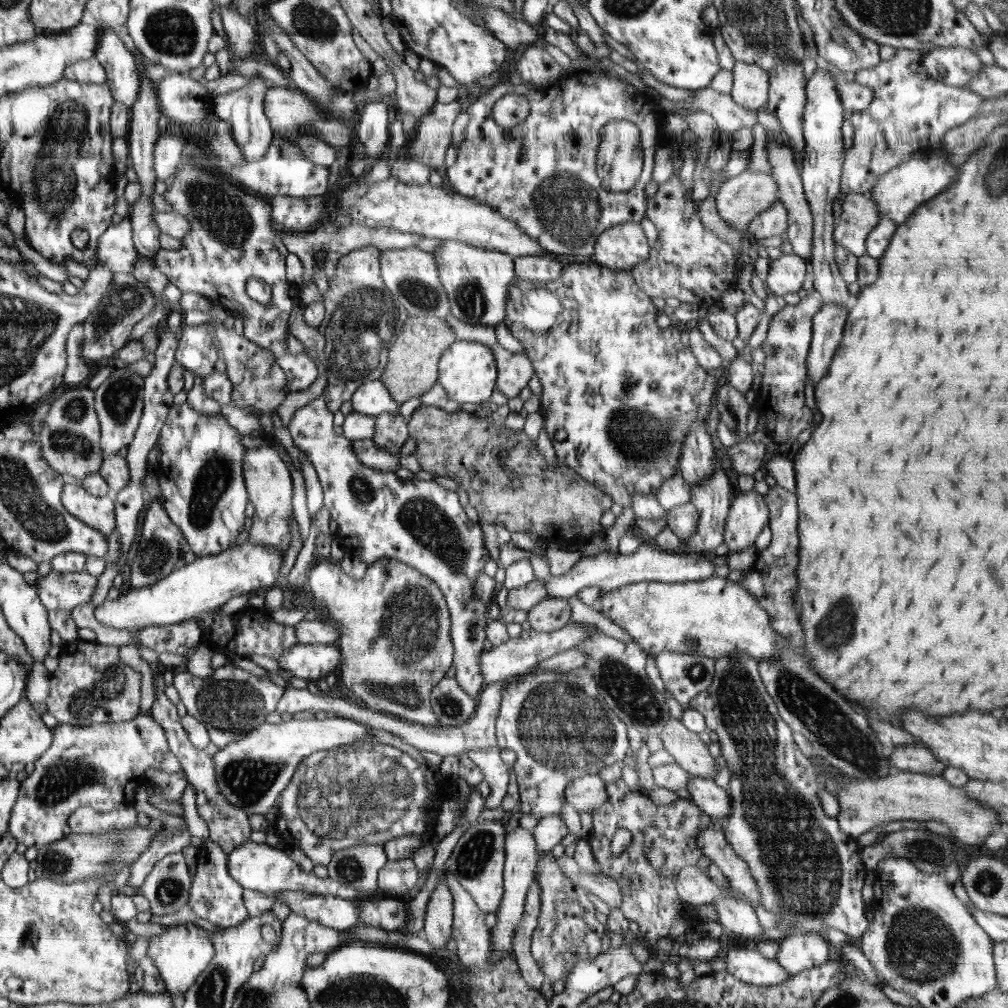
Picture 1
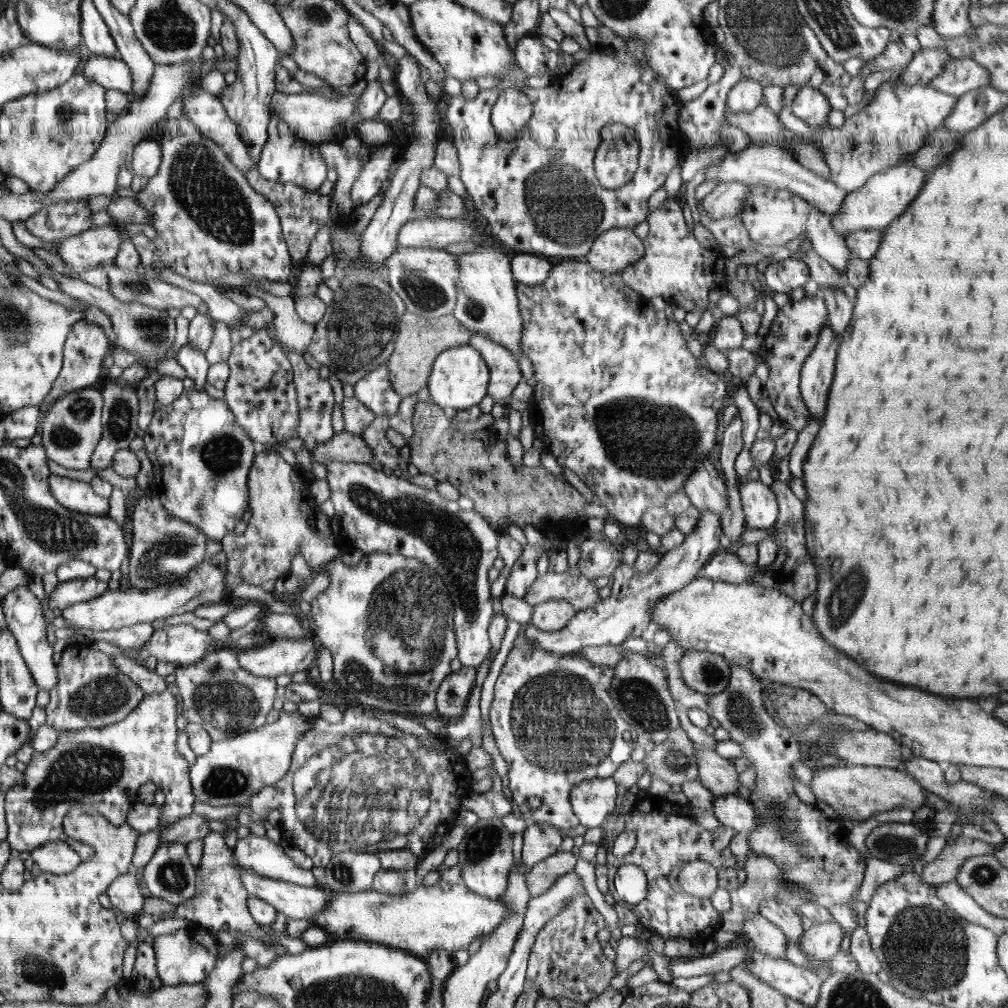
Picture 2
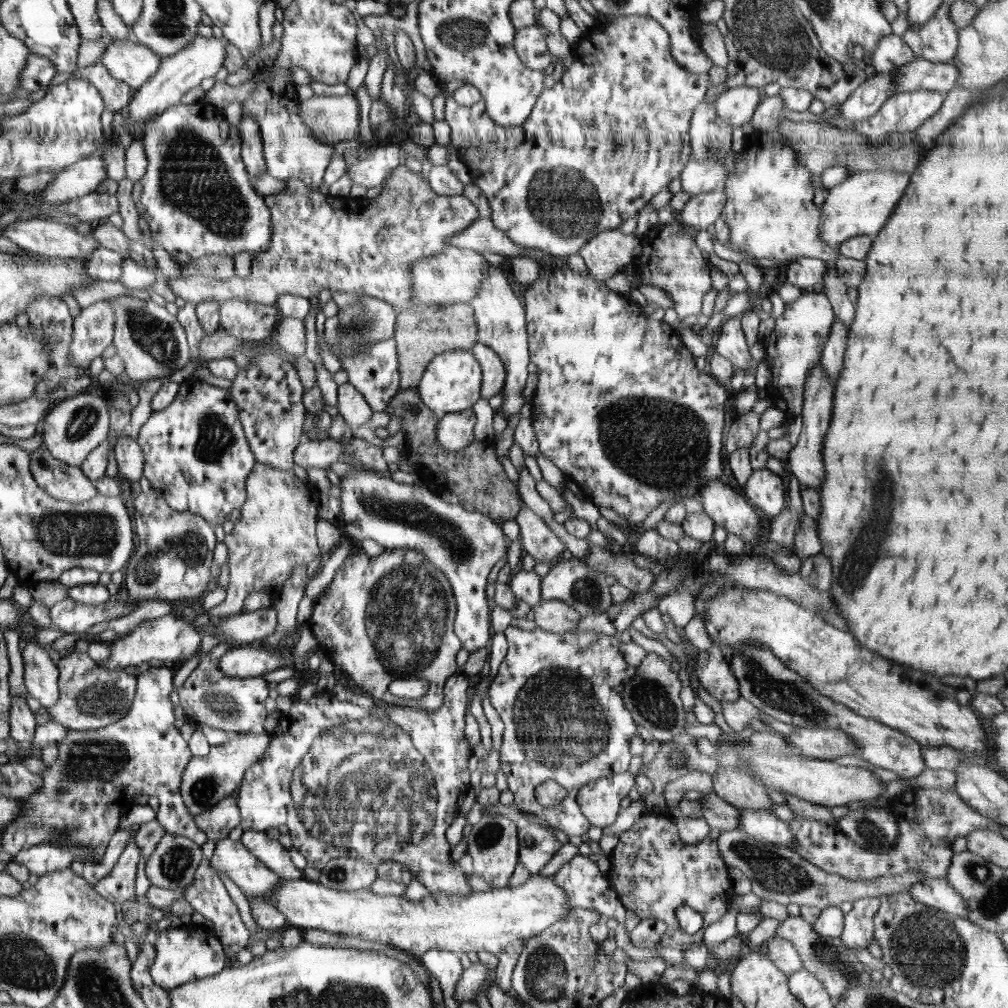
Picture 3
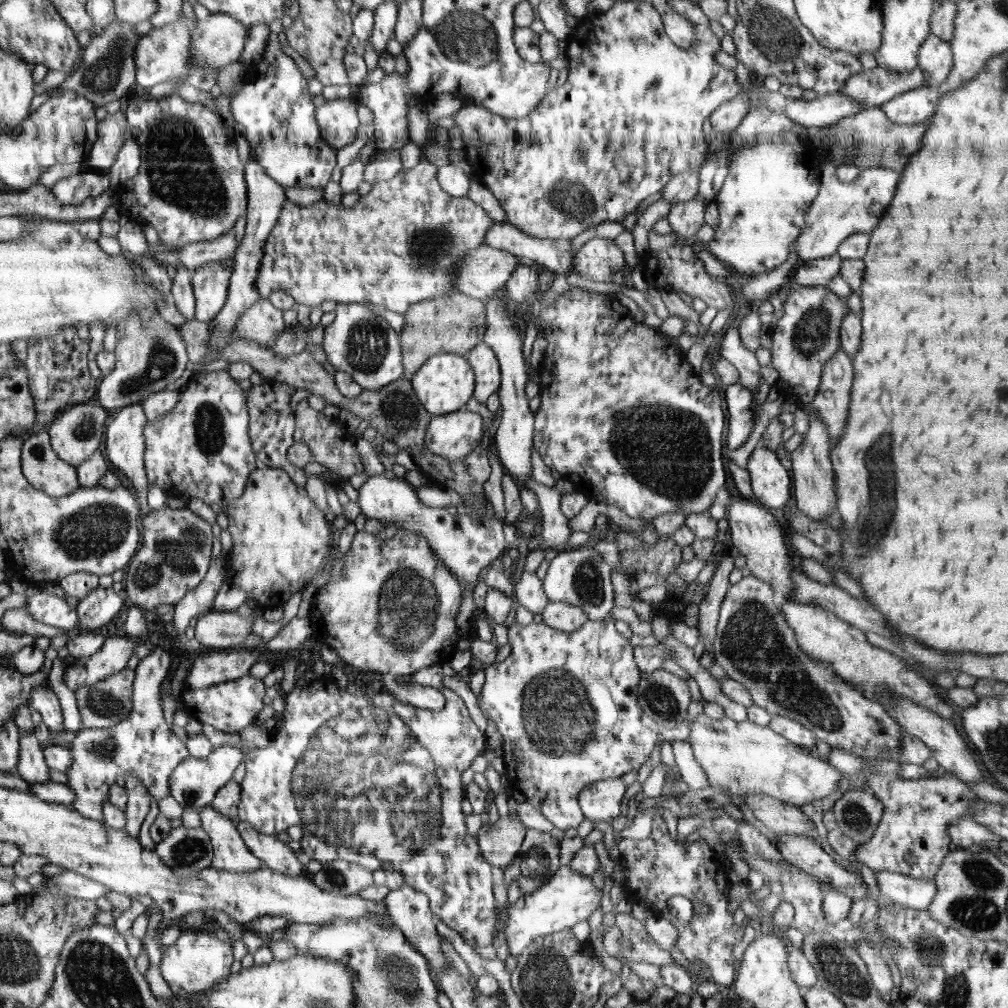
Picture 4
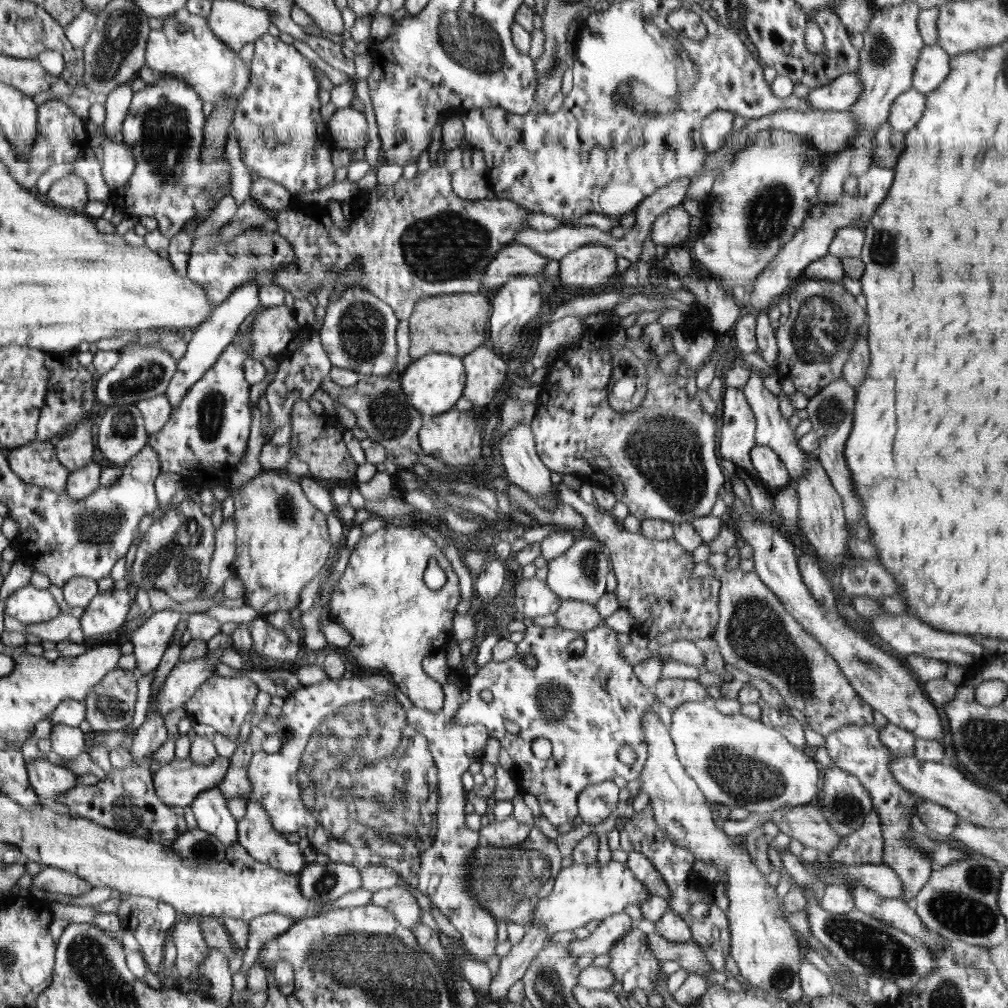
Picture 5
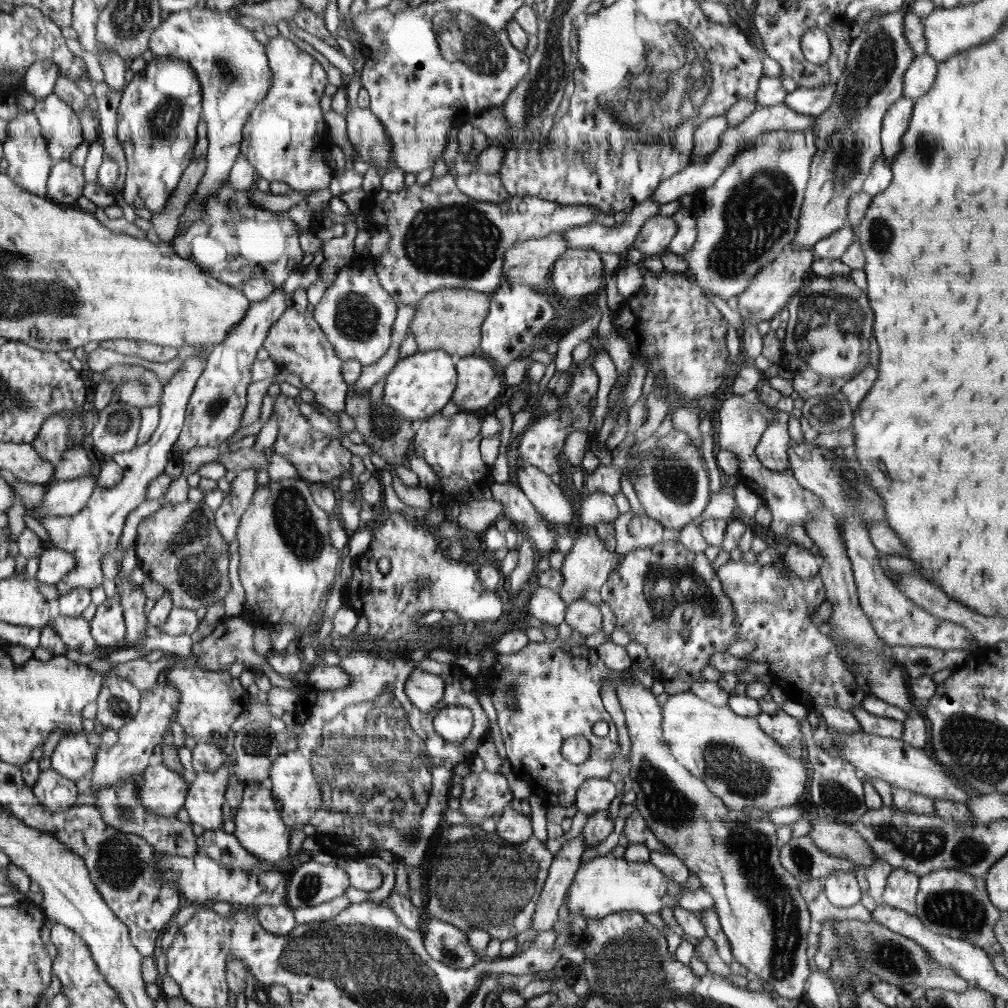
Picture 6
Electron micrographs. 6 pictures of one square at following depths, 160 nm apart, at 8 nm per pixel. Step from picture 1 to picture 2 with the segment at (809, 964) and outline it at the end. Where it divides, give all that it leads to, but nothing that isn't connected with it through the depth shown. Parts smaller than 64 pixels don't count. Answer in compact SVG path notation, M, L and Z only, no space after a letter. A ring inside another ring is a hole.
M838 920L826 924L812 924L800 937L799 949L818 960L828 961L841 950L842 928Z

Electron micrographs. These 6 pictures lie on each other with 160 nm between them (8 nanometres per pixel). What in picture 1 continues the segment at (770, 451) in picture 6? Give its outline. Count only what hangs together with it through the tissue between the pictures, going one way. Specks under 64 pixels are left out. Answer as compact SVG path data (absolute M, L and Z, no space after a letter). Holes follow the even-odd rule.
M756 489L734 496L724 527L724 542L729 553L754 545L756 537L770 522L770 511L765 496Z

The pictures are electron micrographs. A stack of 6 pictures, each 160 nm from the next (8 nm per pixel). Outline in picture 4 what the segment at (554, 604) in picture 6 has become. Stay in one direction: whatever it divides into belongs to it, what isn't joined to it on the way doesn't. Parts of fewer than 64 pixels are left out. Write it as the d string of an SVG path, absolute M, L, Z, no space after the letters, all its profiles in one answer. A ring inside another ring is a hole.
M524 571L513 588L520 606L524 606L530 612L543 612L550 601L543 590L543 581L534 572Z

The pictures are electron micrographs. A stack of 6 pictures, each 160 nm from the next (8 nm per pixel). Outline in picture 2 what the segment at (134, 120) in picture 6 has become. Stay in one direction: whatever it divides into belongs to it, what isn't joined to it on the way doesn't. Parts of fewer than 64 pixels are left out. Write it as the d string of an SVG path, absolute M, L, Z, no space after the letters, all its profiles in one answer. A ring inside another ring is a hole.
M182 115L178 119L166 118L160 146L163 155L158 172L150 177L146 187L135 196L137 203L151 212L151 224L148 228L154 228L154 232L157 232L152 239L154 246L158 248L154 254L158 254L164 262L148 264L146 268L150 270L158 266L163 270L168 265L168 268L191 281L209 281L206 284L228 272L248 272L269 281L289 281L293 271L292 261L280 232L280 219L274 205L267 197L252 189L246 176L239 171L223 148L204 136L188 117Z

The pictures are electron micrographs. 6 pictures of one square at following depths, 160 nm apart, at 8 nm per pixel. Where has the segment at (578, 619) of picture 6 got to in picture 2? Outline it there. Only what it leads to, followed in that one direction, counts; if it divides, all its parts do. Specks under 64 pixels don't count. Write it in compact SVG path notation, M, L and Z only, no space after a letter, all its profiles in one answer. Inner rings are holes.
M549 600L533 606L531 622L537 630L554 632L564 628L577 613L566 600Z

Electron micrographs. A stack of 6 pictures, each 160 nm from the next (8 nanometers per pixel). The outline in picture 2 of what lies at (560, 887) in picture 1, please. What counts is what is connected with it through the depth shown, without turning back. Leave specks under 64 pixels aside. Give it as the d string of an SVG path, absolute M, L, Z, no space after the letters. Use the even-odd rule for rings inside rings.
M586 893L571 898L536 936L527 962L526 980L546 998L564 996L585 1004L595 999L617 975L614 962L604 955L597 939L597 933L605 928L605 924L602 914Z

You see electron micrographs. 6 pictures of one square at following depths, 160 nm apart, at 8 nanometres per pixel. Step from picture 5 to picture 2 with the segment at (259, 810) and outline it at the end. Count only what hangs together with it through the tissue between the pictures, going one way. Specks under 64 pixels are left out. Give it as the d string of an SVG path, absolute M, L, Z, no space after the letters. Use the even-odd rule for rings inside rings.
M250 833L242 838L232 850L233 858L239 868L254 872L262 878L285 880L298 886L325 888L314 880L311 870L298 868L278 846L267 836L256 836Z

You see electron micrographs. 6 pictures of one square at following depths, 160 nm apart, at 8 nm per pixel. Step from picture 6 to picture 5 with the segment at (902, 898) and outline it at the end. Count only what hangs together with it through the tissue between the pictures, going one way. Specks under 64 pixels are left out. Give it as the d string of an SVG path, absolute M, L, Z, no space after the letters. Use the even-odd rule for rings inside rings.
M878 712L878 716L874 716L872 724L843 726L838 731L825 736L825 748L830 758L834 760L835 766L857 776L859 782L872 795L872 803L878 818L880 818L882 837L884 838L884 855L882 855L884 863L882 864L896 872L901 880L903 900L913 903L918 891L926 884L936 866L928 857L928 853L920 851L912 843L914 829L910 825L910 818L918 816L918 806L924 802L924 799L902 788L890 772L889 764L892 752L879 737L880 729L888 722L889 720L884 720L884 715L880 716L880 712Z

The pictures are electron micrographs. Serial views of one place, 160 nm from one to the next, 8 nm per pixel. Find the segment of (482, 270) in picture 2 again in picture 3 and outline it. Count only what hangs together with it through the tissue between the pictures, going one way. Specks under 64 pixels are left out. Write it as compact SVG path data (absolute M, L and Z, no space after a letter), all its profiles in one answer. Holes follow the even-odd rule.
M491 265L485 272L485 279L481 287L477 290L477 295L469 302L470 308L475 312L476 321L479 323L478 342L491 346L496 354L499 354L506 368L506 384L503 390L503 404L500 409L508 416L514 416L521 411L525 405L522 397L526 381L529 376L528 365L531 362L529 345L527 340L527 323L525 306L514 294L512 286L508 283L508 278L500 266Z

